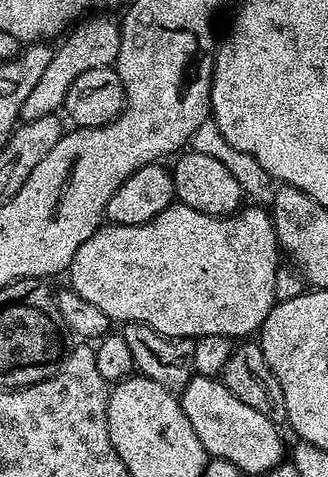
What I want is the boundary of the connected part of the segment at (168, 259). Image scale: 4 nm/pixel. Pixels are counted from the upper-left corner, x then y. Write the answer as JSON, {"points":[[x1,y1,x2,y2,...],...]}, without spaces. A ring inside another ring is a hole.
{"points":[[173,203,168,206,166,211,162,211,156,216,153,221,138,223,137,225,114,225,111,223,101,225,94,235,90,235,90,239,86,239,86,243,82,243,82,247,78,247,71,265,66,270,66,277,72,280,69,282,70,288,74,292,82,295,82,299,94,303,94,307,98,307,98,311,102,311,113,322,137,321,138,323,146,323,150,327,154,327,154,331,158,331,167,337,195,339,206,335,218,335,229,339,244,339,247,338,244,337,247,333,255,334,259,330,260,326,264,324,266,315,278,300,276,268,280,265,280,257,282,261,282,250,280,244,276,241,272,215,267,208,259,209,258,206,252,205,249,209,247,207,241,208,237,212,229,213,226,217,215,217,214,215,206,215,202,211,194,211,194,207]]}

